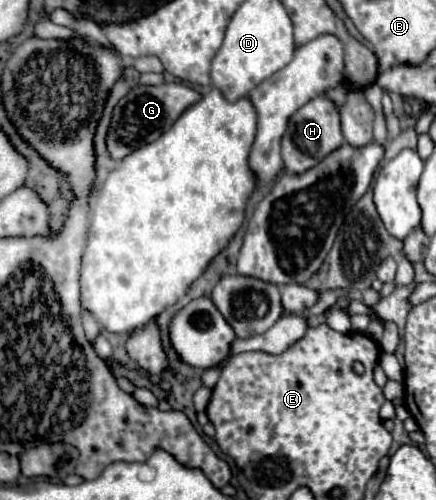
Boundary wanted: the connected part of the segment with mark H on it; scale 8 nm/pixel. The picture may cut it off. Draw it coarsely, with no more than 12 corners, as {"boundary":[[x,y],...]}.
{"boundary":[[316,96],[282,136],[288,174],[304,174],[344,144],[340,110]]}

